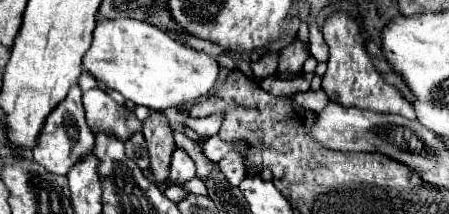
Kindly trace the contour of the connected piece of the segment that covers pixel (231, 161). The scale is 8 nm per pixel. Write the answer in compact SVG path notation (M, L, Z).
M229 152L221 162L219 162L219 168L223 170L227 182L231 186L239 186L239 182L247 176L245 174L245 166L243 166L243 160L241 160L241 154L237 152Z

